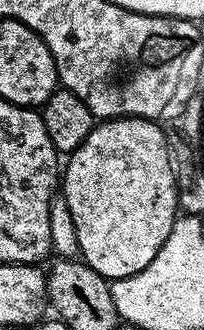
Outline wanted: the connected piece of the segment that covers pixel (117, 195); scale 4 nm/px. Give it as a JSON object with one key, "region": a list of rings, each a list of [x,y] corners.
{"region":[[[106,119],[94,125],[83,145],[68,156],[69,164],[64,164],[63,191],[69,196],[66,203],[75,225],[80,258],[107,280],[126,279],[147,269],[177,220],[179,188],[168,159],[165,130],[151,119]]]}

